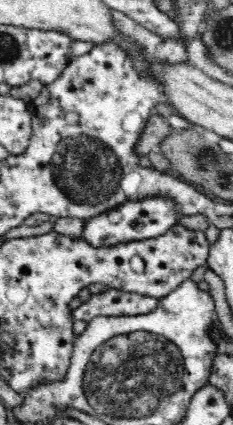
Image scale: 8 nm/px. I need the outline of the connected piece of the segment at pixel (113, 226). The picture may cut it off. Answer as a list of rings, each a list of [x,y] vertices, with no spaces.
[[[159,193],[153,197],[145,197],[141,201],[125,201],[117,209],[109,209],[109,211],[99,213],[97,217],[89,219],[85,223],[83,239],[95,247],[113,247],[113,245],[121,245],[127,241],[153,239],[153,237],[165,235],[171,227],[177,225],[177,221],[181,221],[181,217],[185,217],[185,215],[181,213],[179,203],[173,197],[161,197],[161,193]]]

